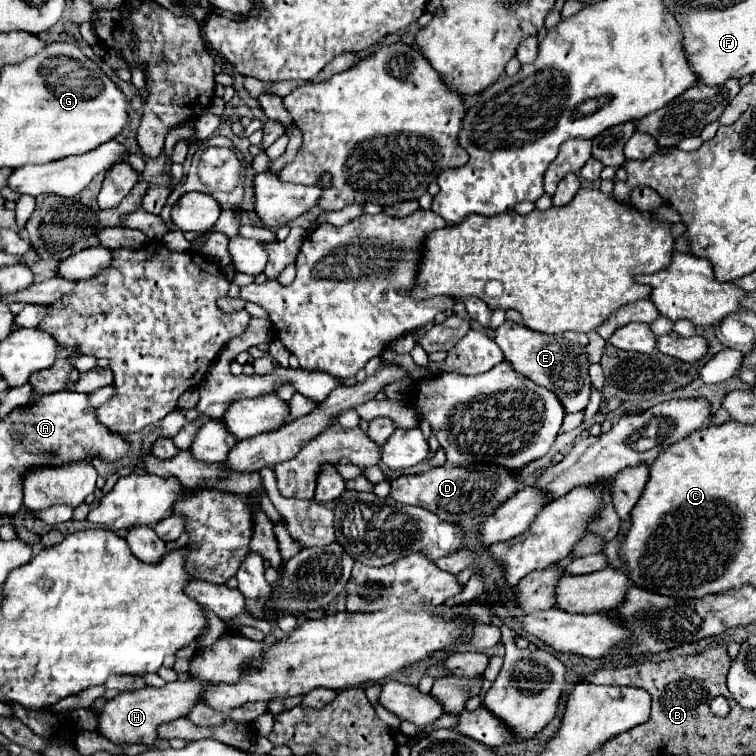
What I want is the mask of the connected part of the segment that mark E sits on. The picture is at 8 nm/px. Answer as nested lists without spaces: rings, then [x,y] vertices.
[[[507,320],[505,324],[501,324],[497,328],[495,342],[503,350],[507,362],[511,362],[517,372],[521,372],[523,376],[531,378],[533,382],[537,382],[545,388],[551,388],[551,392],[555,392],[559,396],[559,400],[567,412],[577,412],[587,406],[589,388],[591,388],[589,360],[587,360],[585,348],[581,348],[577,342],[569,342],[563,336],[541,334],[531,328],[519,326],[511,320]]]

